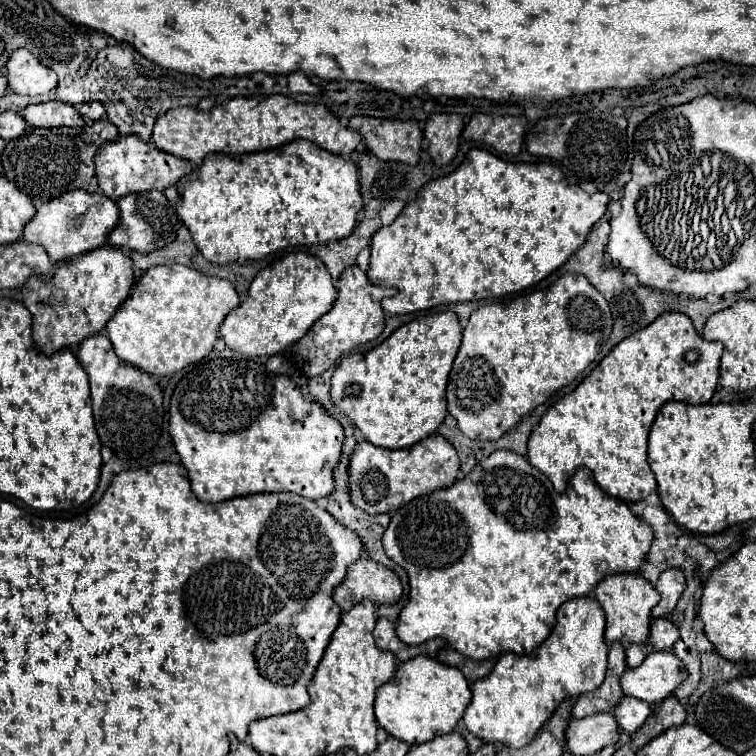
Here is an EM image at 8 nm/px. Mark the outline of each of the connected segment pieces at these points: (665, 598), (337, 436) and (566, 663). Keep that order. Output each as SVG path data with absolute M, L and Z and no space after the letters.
M666 569L656 583L656 591L660 593L660 603L654 607L652 617L654 619L668 617L674 611L678 599L682 597L684 587L686 587L684 573L680 569Z
M210 359L192 367L176 385L170 401L170 435L188 469L192 491L204 503L262 491L288 491L314 501L326 497L334 491L332 473L344 443L342 425L322 405L306 401L286 375L266 377L264 365L252 359Z
M592 597L570 599L558 609L558 625L542 645L530 655L500 655L492 673L472 685L472 703L464 713L464 725L482 743L526 747L566 697L578 697L602 685L606 657L600 605Z

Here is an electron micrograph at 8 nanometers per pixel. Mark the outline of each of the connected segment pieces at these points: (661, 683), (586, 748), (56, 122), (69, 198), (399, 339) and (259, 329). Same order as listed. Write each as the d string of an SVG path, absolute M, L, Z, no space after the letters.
M656 651L650 653L640 667L628 669L620 679L620 685L630 697L646 703L660 703L670 697L686 677L686 669L674 653Z
M596 713L584 719L572 719L566 729L566 745L574 755L592 755L608 745L616 745L620 739L620 729L612 713Z
M60 101L28 105L22 115L34 127L84 127L82 115L72 105Z
M76 189L72 193L64 193L62 197L50 199L44 203L36 217L24 227L24 241L42 245L54 263L70 261L82 253L98 249L106 243L110 231L120 221L118 205L102 193L88 193L84 189Z
M452 311L430 313L404 323L372 351L342 359L332 375L330 401L376 447L410 447L432 435L448 415L444 391L460 339L462 327Z
M290 253L256 275L248 299L228 313L220 335L230 349L247 358L265 360L300 341L312 323L332 309L334 301L336 289L322 261L306 253Z

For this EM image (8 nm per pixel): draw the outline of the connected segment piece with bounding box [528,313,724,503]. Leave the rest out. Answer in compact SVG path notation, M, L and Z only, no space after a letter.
M664 313L646 329L632 333L630 337L626 337L626 341L620 341L572 393L564 395L544 413L538 429L532 431L528 441L530 465L546 473L558 493L566 489L568 479L578 467L588 467L590 471L594 471L598 485L608 495L618 497L626 503L644 501L652 491L656 491L654 473L646 463L646 439L660 405L672 399L690 405L708 403L718 385L722 351L724 345L702 339L686 315Z

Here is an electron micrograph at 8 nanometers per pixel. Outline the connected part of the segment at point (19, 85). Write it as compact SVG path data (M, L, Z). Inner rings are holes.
M18 49L6 63L6 79L12 91L20 95L46 95L58 85L52 69L44 67L28 49Z

